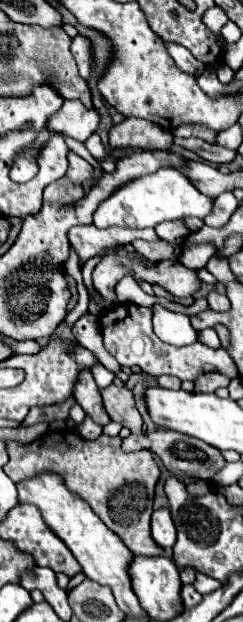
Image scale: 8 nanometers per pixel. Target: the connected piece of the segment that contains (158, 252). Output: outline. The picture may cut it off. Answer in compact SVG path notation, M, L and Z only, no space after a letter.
M134 240L132 242L134 250L138 254L142 254L146 260L164 260L164 258L174 258L176 256L176 246L164 240L156 240L156 242L144 242L144 240Z

